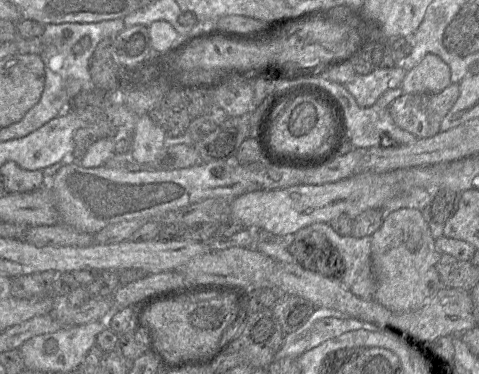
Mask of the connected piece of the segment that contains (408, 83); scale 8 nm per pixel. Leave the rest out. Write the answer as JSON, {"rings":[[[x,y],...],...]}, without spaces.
{"rings":[[[429,53],[406,72],[400,87],[405,94],[437,94],[451,84],[450,67],[438,55]]]}

